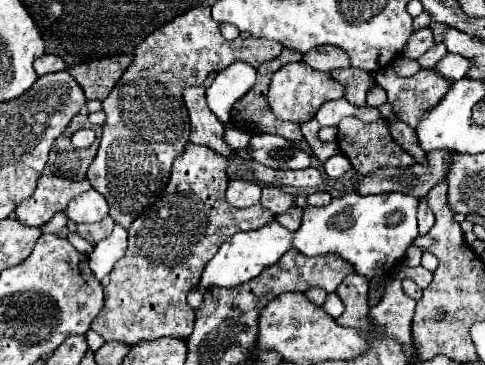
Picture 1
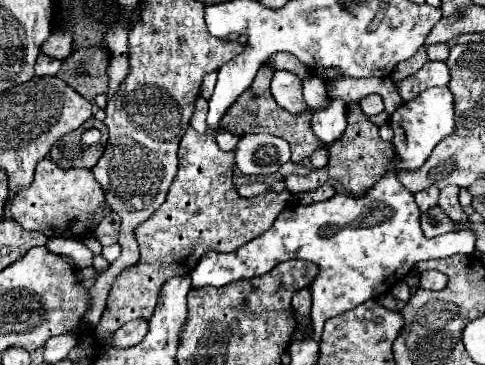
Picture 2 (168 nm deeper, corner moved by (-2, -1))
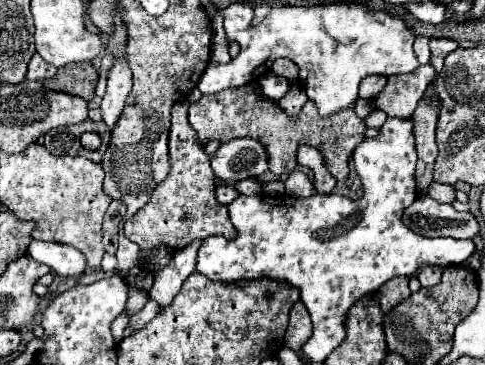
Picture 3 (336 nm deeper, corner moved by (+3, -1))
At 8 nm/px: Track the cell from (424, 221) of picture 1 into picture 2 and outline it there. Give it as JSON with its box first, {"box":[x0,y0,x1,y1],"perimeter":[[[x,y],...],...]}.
{"box":[414,187,438,213],"perimeter":[[[428,187],[420,193],[416,193],[414,197],[416,197],[416,203],[418,203],[420,211],[428,213],[430,209],[434,209],[438,205],[438,187]]]}

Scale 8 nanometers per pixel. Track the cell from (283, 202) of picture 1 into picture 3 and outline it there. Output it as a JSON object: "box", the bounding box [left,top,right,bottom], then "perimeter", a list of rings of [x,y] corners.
{"box":[215,183,239,205],"perimeter":[[[223,183],[223,185],[217,185],[215,187],[215,197],[219,199],[219,203],[223,203],[223,205],[229,205],[235,197],[237,197],[239,193],[233,189],[233,185],[229,185],[229,183]]]}

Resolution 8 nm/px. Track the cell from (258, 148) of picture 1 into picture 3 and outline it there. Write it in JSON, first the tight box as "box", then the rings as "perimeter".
{"box":[211,139,267,181],"perimeter":[[[233,139],[211,155],[211,169],[221,181],[241,181],[267,171],[267,149],[255,139]]]}

